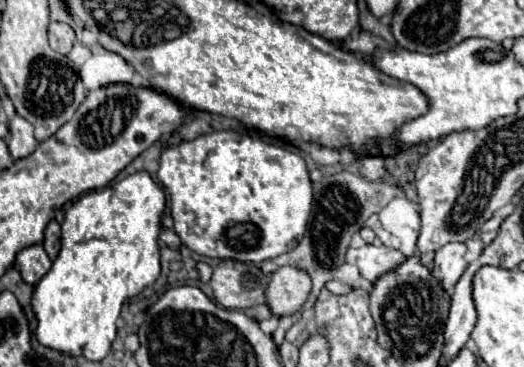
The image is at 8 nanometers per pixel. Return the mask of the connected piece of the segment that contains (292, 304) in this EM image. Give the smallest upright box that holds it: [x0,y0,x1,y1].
[265,266,311,318]

